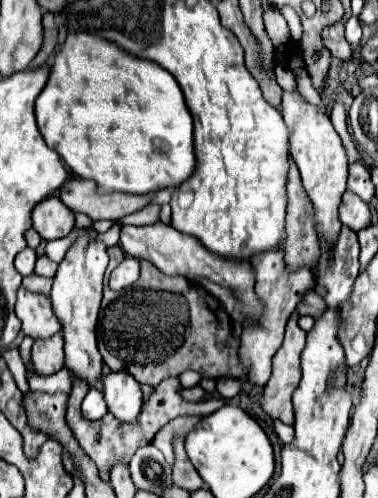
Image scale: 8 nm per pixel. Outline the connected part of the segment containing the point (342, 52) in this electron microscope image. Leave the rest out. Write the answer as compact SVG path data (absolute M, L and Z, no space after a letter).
M337 21L335 25L323 27L321 39L333 57L337 57L341 61L349 61L351 59L351 45L345 39L345 33L343 33L345 27L343 25L345 25L345 21Z

